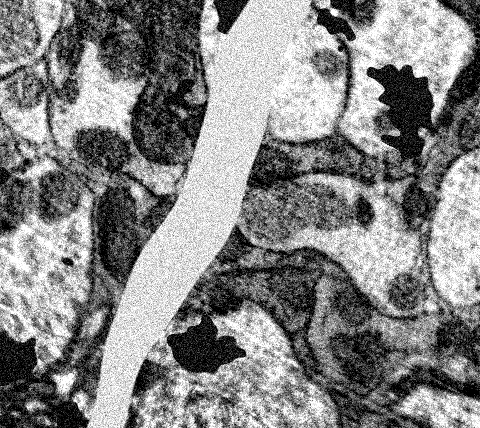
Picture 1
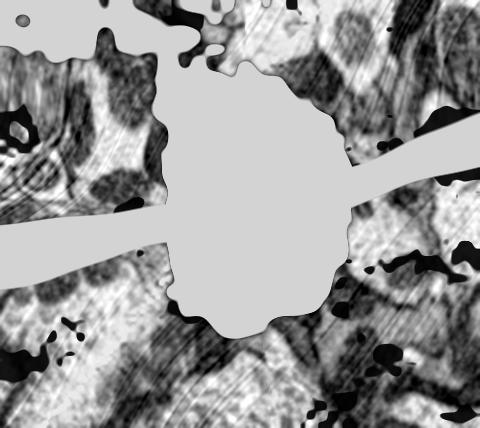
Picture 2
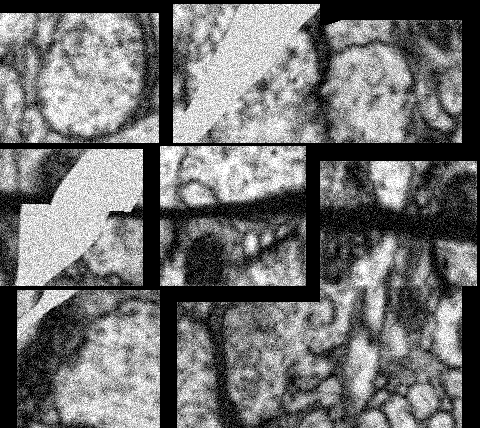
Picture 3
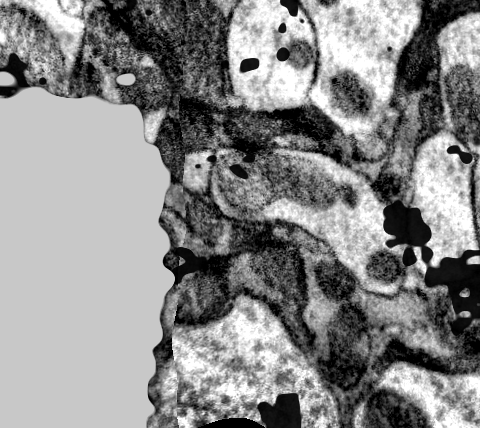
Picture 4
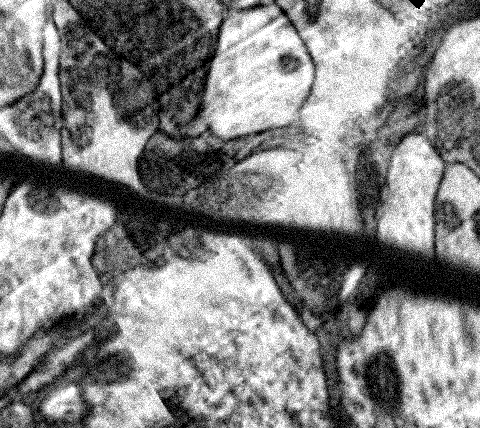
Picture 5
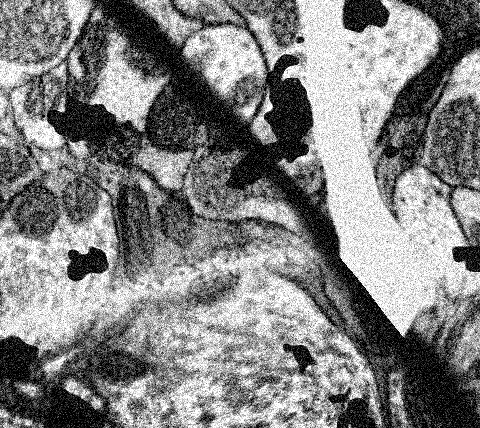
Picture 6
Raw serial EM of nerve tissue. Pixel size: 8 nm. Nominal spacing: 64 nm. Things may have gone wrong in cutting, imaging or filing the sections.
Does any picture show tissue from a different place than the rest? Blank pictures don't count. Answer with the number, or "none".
3

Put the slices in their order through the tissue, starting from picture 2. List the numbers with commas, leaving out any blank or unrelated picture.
2, 4, 6, 1, 5

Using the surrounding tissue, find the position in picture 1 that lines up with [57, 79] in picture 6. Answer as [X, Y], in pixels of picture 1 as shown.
[36, 81]

